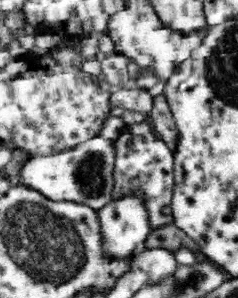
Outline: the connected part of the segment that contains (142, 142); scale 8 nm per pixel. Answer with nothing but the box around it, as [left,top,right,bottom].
[113,122,175,227]

